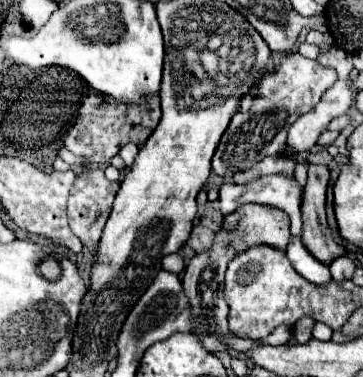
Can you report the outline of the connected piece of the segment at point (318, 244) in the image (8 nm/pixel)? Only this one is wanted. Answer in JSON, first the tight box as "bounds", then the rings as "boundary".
{"bounds":[302,165,346,265],"boundary":[[[310,165],[308,183],[304,187],[304,197],[302,197],[302,217],[304,217],[302,243],[308,249],[308,253],[324,265],[330,265],[334,259],[346,255],[346,249],[334,243],[326,221],[324,203],[326,203],[328,179],[330,179],[328,167]]]}

